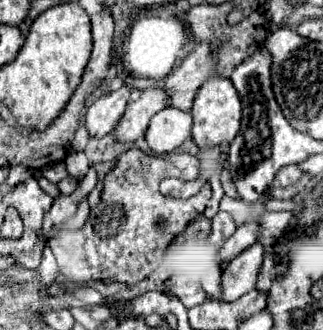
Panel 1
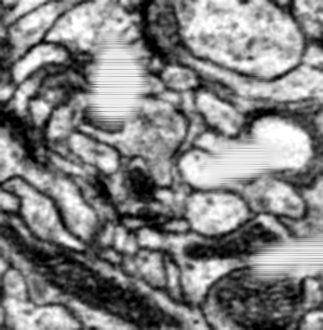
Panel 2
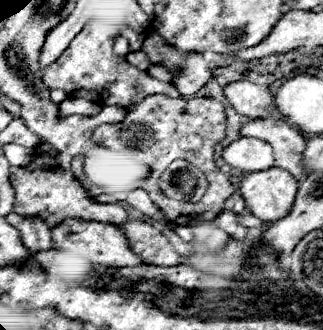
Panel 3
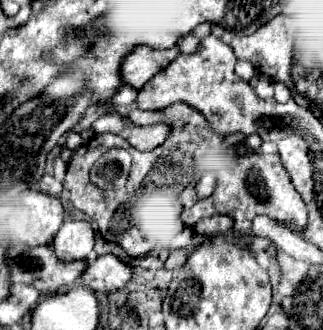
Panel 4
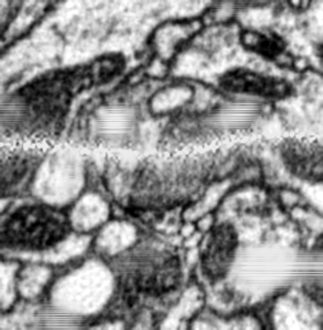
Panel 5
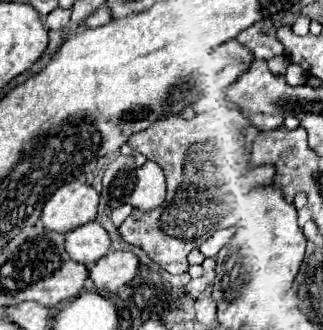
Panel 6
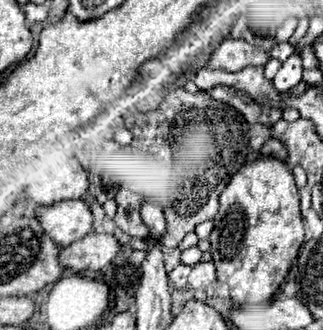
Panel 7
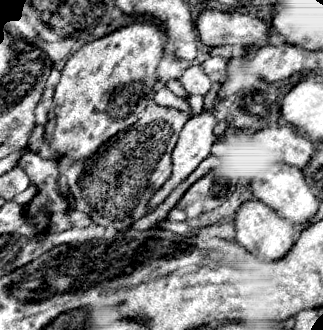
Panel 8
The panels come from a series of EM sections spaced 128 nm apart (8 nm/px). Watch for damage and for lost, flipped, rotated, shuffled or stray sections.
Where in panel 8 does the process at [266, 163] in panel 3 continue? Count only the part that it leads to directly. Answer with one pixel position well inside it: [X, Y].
[282, 187]

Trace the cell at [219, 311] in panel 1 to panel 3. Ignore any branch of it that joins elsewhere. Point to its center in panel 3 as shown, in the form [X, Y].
[36, 234]

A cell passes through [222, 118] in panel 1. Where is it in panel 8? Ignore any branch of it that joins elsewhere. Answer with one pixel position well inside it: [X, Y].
[265, 233]

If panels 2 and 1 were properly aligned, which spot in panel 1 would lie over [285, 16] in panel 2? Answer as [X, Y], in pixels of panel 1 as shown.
[35, 23]

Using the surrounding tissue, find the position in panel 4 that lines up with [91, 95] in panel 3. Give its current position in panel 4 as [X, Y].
[234, 160]

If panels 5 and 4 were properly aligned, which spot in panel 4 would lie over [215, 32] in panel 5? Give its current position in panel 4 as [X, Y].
[202, 67]

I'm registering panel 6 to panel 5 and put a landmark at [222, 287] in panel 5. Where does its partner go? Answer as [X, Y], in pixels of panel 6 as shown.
[234, 321]

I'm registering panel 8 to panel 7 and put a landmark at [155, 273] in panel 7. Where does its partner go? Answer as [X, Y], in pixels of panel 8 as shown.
[221, 89]

